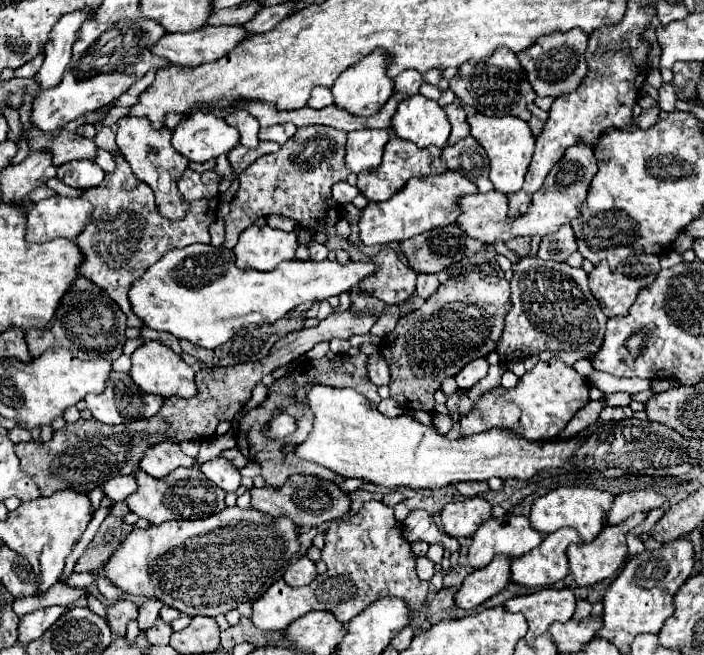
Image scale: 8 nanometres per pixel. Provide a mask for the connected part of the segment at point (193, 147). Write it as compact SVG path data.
M192 112L172 136L172 146L190 162L206 162L228 154L238 144L238 130L212 112Z

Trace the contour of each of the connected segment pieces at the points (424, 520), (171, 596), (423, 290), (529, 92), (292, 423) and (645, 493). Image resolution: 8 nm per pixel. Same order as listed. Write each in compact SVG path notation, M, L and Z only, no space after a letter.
M410 512L406 522L404 522L404 538L408 542L428 542L428 544L442 544L444 550L454 552L454 550L460 550L460 544L456 538L444 534L438 530L434 518L428 514L428 512Z
M224 508L202 520L172 520L146 530L132 530L114 556L104 564L106 576L124 592L158 598L164 604L194 616L226 614L242 602L252 602L270 578L282 576L300 550L298 526L286 516L268 516L256 508Z
M418 274L418 284L416 284L416 294L422 298L430 298L438 290L440 282L434 274Z
M496 48L494 54L484 62L466 62L460 66L458 74L450 80L450 90L456 94L456 98L462 100L462 104L474 108L476 112L484 116L516 116L522 120L530 120L530 104L536 98L534 88L530 88L530 82L526 78L526 72L520 68L520 62L516 54L508 48Z
M278 412L270 422L268 422L268 428L266 428L266 436L268 438L284 438L288 434L292 434L296 430L296 418L286 414L286 412Z
M636 490L636 492L626 492L616 496L612 502L612 508L608 512L608 524L620 524L634 512L648 512L652 508L658 508L666 502L664 494L658 494L654 490Z

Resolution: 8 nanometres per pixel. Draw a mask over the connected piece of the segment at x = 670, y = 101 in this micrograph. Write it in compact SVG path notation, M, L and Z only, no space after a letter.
M662 84L658 88L658 106L660 106L660 110L672 112L674 104L676 104L676 94L674 94L672 84Z

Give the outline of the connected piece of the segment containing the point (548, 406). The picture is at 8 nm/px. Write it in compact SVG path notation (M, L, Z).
M552 358L548 362L538 362L530 372L526 372L516 388L506 390L498 386L484 394L476 408L468 416L462 416L460 436L468 438L492 428L506 428L512 430L518 438L524 438L528 442L540 440L548 442L554 436L558 436L558 432L564 430L572 416L588 402L590 402L588 380L582 378L570 364Z

